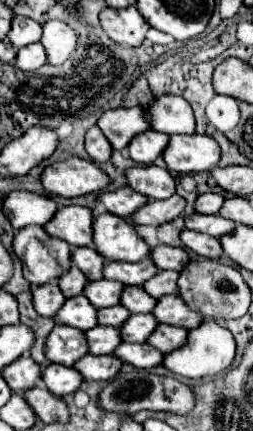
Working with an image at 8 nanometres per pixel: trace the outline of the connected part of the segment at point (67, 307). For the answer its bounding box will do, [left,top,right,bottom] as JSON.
[55,294,97,332]

